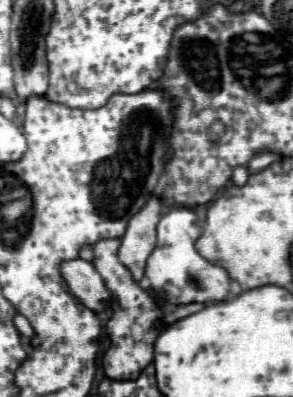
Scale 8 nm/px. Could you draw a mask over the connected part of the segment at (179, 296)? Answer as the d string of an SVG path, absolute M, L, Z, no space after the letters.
M173 207L161 217L157 225L157 247L147 259L145 275L149 277L153 291L161 293L171 303L177 303L177 305L185 305L193 301L219 303L229 293L229 283L231 283L229 273L223 267L205 261L197 253L195 241L199 239L199 235L201 235L199 217L189 207Z

